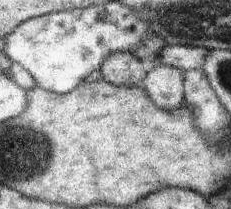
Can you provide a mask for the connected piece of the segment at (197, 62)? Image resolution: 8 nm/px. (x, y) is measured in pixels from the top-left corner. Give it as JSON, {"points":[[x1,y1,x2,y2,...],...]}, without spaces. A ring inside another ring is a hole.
{"points":[[166,44,159,53,159,64,175,67,180,71,201,70,208,49,204,47,182,46,179,44]]}

